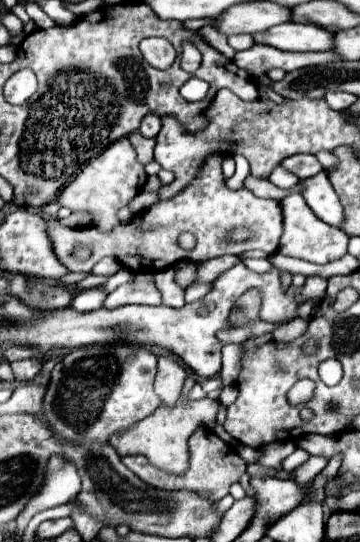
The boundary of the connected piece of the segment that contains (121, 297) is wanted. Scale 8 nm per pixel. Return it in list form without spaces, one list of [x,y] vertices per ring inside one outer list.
[[[138,272],[134,280],[130,280],[130,284],[122,284],[114,292],[110,292],[104,300],[104,308],[112,310],[118,306],[126,306],[126,304],[152,304],[152,306],[162,304],[158,288],[146,282],[146,276],[148,274]]]

